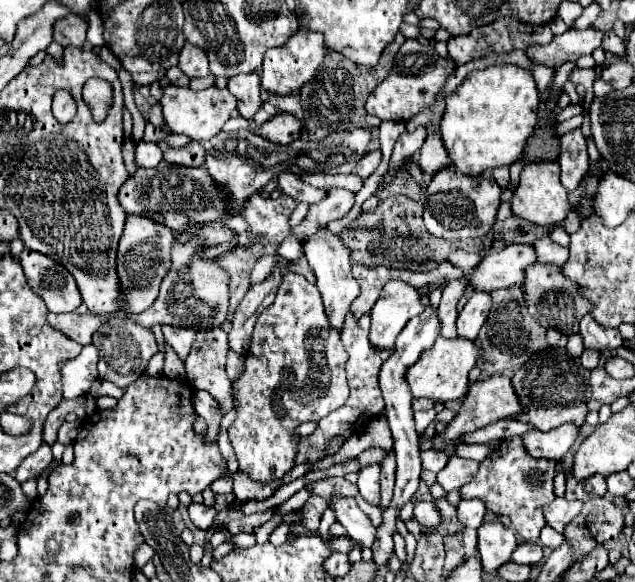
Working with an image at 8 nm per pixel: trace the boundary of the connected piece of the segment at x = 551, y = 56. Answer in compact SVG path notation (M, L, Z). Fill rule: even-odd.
M597 28L567 30L565 34L553 36L553 40L545 46L537 44L533 48L527 48L525 54L529 56L529 60L537 64L559 68L569 60L577 60L585 54L591 54L597 46L601 46L601 38L603 38L603 32Z

